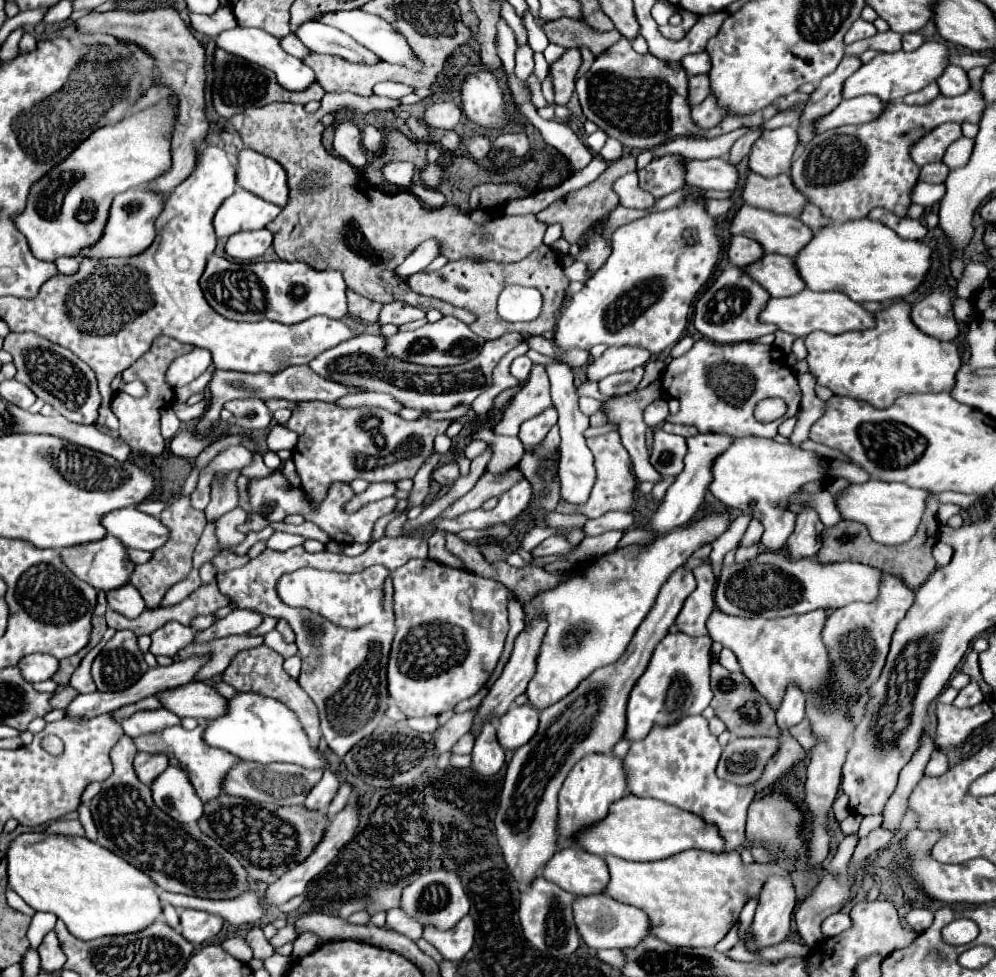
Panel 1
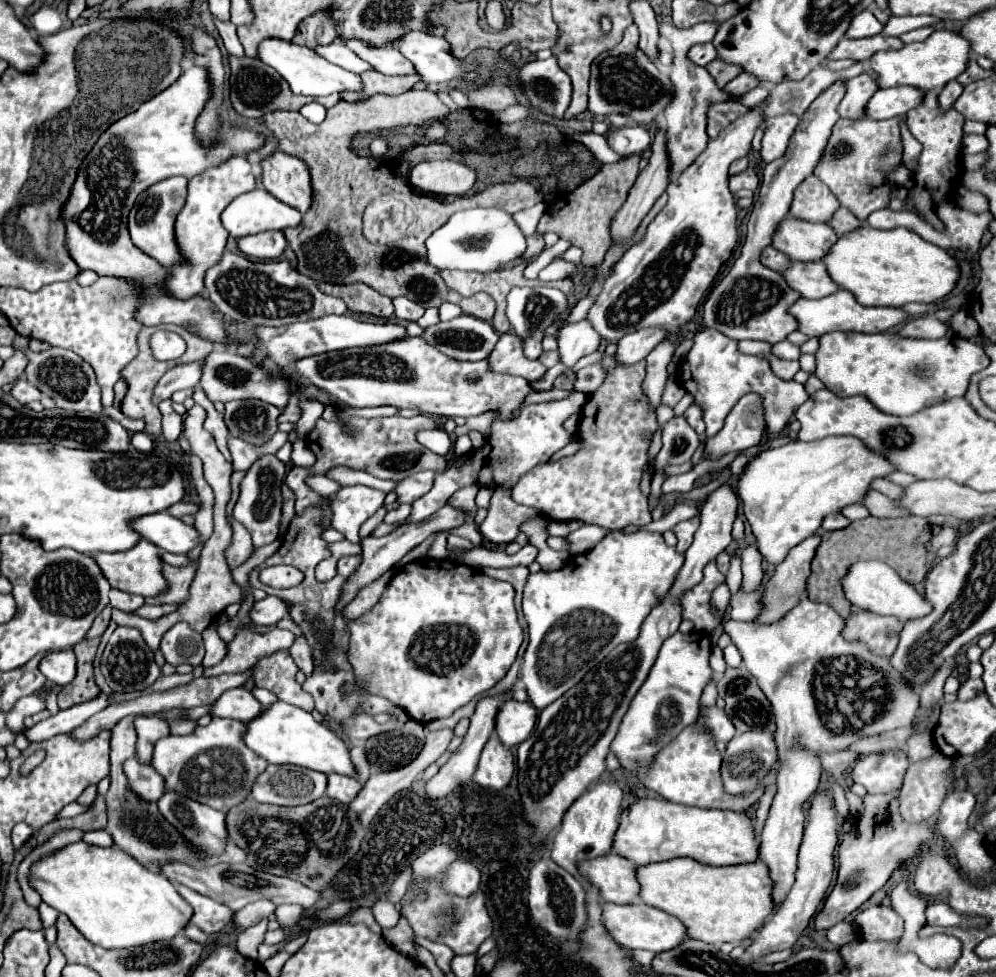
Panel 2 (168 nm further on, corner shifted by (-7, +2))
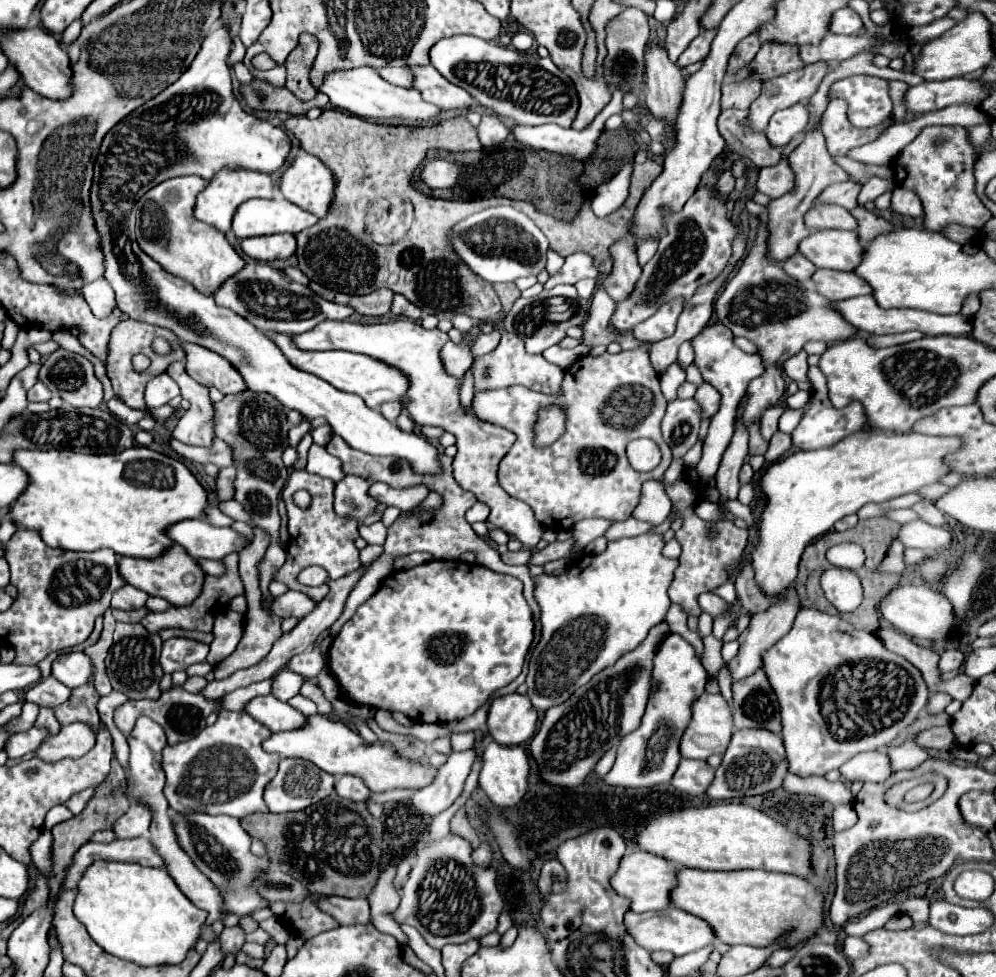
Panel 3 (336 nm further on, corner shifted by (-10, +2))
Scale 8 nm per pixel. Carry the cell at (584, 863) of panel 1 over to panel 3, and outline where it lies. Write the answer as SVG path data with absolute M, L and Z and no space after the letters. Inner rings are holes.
M637 850L631 854L625 854L619 862L617 872L611 876L611 888L631 900L633 912L647 912L647 910L663 910L669 906L669 892L675 886L675 866L659 856L653 856L649 852Z

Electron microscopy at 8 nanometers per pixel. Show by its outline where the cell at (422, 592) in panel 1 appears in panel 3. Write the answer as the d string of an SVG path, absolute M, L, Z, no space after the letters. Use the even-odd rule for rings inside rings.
M431 560L421 566L413 566L407 570L397 570L395 574L389 574L383 580L383 586L367 600L363 602L355 616L341 628L339 636L335 636L331 644L331 654L327 664L331 664L331 672L335 674L335 680L339 682L339 690L343 690L343 698L355 704L365 704L365 706L375 706L383 710L399 710L407 714L415 722L431 722L431 724L443 724L451 720L465 718L473 714L479 706L485 704L485 700L499 688L507 686L513 682L523 668L525 654L529 650L529 644L533 642L533 618L531 610L523 598L523 584L513 578L513 576L501 576L493 570L487 570L477 564L467 564L467 562L451 562L451 560Z

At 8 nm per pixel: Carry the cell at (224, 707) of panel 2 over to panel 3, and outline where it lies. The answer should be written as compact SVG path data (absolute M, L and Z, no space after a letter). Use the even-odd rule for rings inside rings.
M271 694L257 696L257 698L249 700L245 704L243 712L253 716L257 722L265 724L271 732L275 732L275 730L295 730L295 728L303 726L303 718L305 718L301 712L297 712L295 708L277 700Z

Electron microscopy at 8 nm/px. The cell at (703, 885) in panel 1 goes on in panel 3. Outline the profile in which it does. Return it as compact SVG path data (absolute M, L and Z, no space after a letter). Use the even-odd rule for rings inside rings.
M679 868L675 874L675 880L677 884L669 894L671 906L705 920L713 928L715 938L729 946L735 946L735 944L769 946L777 942L777 938L781 938L785 930L791 932L789 944L801 944L809 940L815 934L815 930L821 926L823 898L819 890L811 882L795 874L781 874L781 872L767 872L767 870L707 872L707 870L697 870L697 868Z

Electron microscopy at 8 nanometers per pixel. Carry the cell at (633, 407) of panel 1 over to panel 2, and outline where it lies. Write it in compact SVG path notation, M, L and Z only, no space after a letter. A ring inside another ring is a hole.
M666 338L664 342L660 342L646 358L646 378L644 378L644 394L648 396L650 404L656 408L660 404L666 380L668 380L668 364L674 356L676 350L676 340Z

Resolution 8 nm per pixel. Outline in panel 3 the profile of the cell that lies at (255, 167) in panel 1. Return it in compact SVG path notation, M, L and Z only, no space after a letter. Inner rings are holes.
M299 150L297 158L283 172L279 190L295 206L323 218L333 198L335 180L319 158Z

